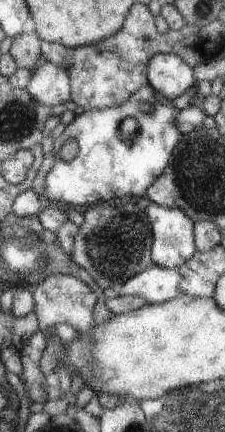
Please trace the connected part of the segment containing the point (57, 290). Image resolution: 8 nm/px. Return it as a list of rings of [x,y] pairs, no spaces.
[[[49,274],[32,290],[33,312],[38,323],[38,330],[42,333],[50,326],[68,324],[80,336],[86,336],[92,328],[92,308],[96,296],[79,278],[67,274]]]

